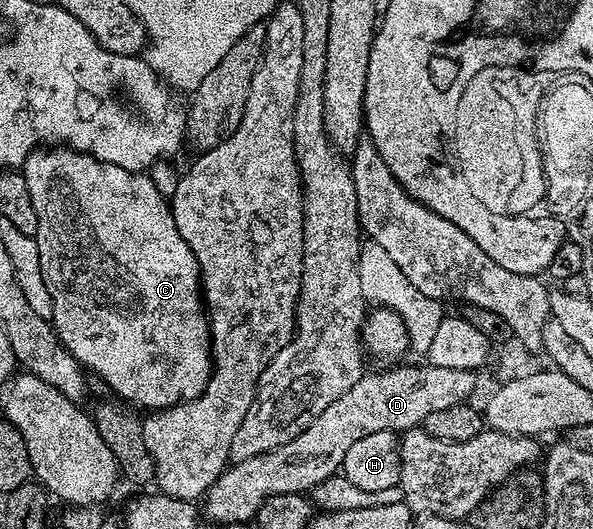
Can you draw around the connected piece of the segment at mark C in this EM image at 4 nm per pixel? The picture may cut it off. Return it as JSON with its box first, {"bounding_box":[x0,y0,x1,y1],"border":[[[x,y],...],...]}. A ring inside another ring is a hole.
{"bounding_box":[21,146,213,410],"border":[[[51,146],[46,150],[30,152],[21,171],[29,186],[29,198],[33,198],[33,210],[37,214],[37,234],[34,237],[41,254],[41,274],[45,274],[45,286],[49,286],[53,302],[50,321],[59,341],[75,355],[75,359],[88,373],[96,372],[116,392],[112,393],[128,405],[140,404],[146,410],[158,410],[172,408],[175,404],[183,404],[186,400],[200,396],[209,382],[213,367],[211,330],[207,327],[207,313],[201,295],[199,263],[173,222],[168,197],[162,196],[157,186],[153,186],[150,175],[130,172],[103,160],[94,160],[86,152],[76,152],[74,148],[66,146]]]}

